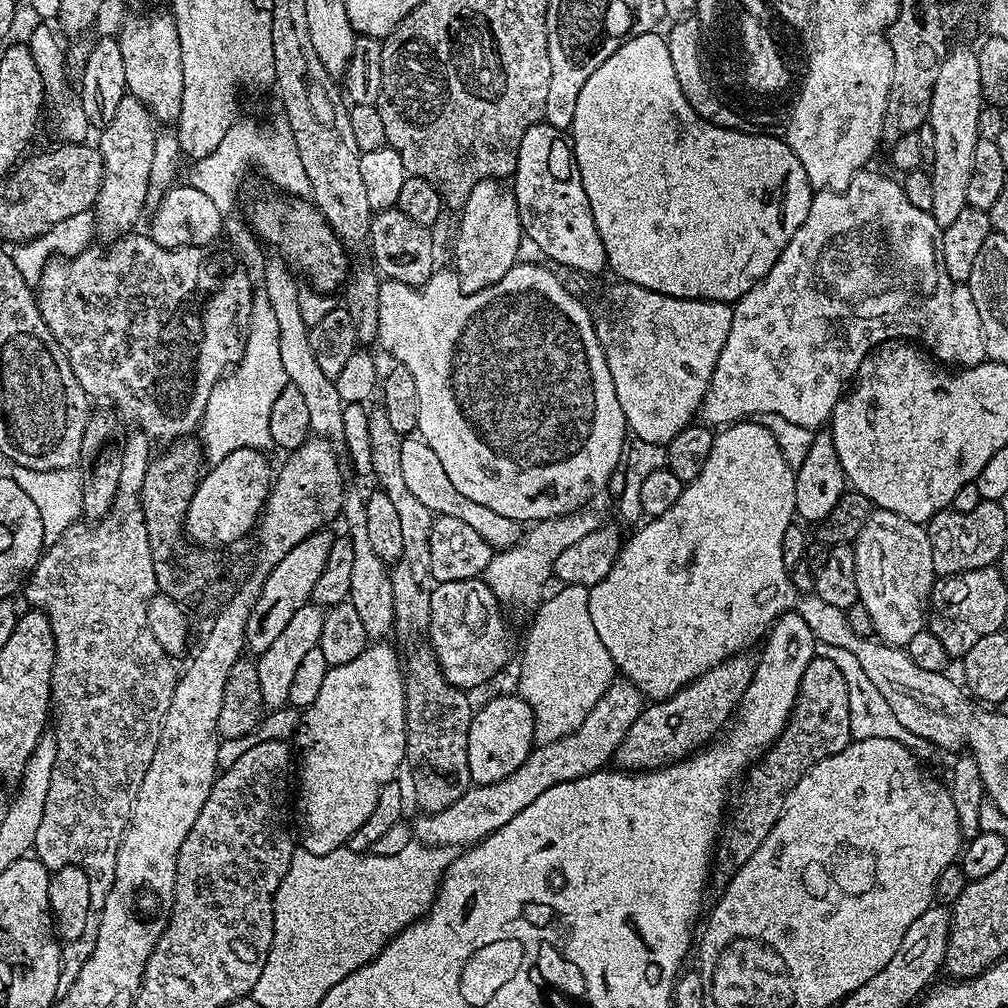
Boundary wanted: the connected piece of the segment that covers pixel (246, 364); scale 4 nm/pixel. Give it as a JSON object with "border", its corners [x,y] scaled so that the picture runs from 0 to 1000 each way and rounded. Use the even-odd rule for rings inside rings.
{"border":[[[261,288],[251,289],[250,311],[240,355],[232,368],[223,371],[212,383],[208,389],[208,399],[204,399],[202,416],[198,418],[196,431],[202,435],[201,455],[212,461],[241,444],[269,445],[268,407],[285,381],[286,372],[276,347],[276,315],[272,313],[272,304]]]}

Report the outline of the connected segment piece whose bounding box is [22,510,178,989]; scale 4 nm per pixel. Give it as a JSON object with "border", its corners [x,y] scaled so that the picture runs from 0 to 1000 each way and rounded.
{"border":[[[138,506],[128,507],[128,512],[118,520],[112,514],[104,514],[98,519],[76,518],[60,530],[60,534],[47,541],[40,550],[36,563],[23,580],[22,588],[29,595],[31,602],[37,607],[46,609],[50,617],[50,625],[54,625],[54,665],[52,666],[52,697],[54,703],[54,727],[57,734],[57,752],[54,755],[53,767],[50,771],[49,788],[46,790],[42,815],[38,821],[35,852],[40,853],[50,863],[62,859],[79,861],[85,867],[89,879],[89,903],[85,907],[85,923],[77,927],[77,931],[66,934],[60,941],[60,979],[67,980],[77,970],[77,962],[93,946],[93,937],[97,931],[97,919],[101,915],[101,903],[105,899],[105,891],[109,887],[109,879],[113,879],[113,865],[119,836],[127,815],[131,812],[131,801],[137,788],[137,780],[141,780],[141,772],[145,772],[145,764],[149,764],[149,752],[153,752],[153,744],[157,744],[157,732],[161,728],[161,716],[165,712],[165,704],[169,704],[169,692],[173,692],[173,685],[177,674],[177,663],[174,663],[172,652],[167,650],[161,641],[157,641],[157,633],[149,627],[147,616],[147,598],[156,590],[155,570],[153,569],[153,554],[149,554],[149,538],[147,527],[143,521],[143,510]]]}

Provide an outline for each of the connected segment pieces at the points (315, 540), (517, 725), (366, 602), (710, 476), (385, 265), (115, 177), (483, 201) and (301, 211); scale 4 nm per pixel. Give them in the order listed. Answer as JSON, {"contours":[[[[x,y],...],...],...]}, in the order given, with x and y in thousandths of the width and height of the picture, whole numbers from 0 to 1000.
{"contours":[[[[325,526],[309,528],[303,536],[296,538],[296,542],[292,542],[292,546],[288,546],[288,550],[284,550],[284,554],[280,554],[280,558],[276,558],[276,562],[272,562],[272,565],[268,565],[260,581],[260,589],[256,589],[252,605],[248,605],[248,613],[244,617],[242,638],[247,648],[268,645],[268,640],[274,636],[276,629],[280,629],[288,613],[292,613],[292,609],[309,596],[312,577],[315,577],[319,565],[323,565],[323,554],[327,554],[330,535],[330,529],[325,529]]],[[[514,688],[492,690],[471,703],[465,724],[465,772],[469,779],[498,776],[527,748],[532,733],[532,713]]],[[[344,487],[341,491],[339,516],[342,516],[345,524],[345,535],[348,538],[348,546],[351,547],[350,568],[347,569],[347,591],[345,597],[351,601],[358,614],[359,621],[368,636],[375,637],[388,630],[392,624],[391,615],[391,587],[388,566],[385,562],[375,554],[375,550],[368,541],[364,529],[364,513],[362,493]]],[[[731,419],[709,430],[707,444],[699,458],[695,470],[690,476],[678,481],[676,493],[671,500],[656,512],[644,515],[640,524],[618,539],[615,552],[609,558],[605,569],[597,573],[589,582],[583,584],[583,600],[585,613],[589,617],[589,625],[593,625],[593,633],[597,633],[597,641],[605,645],[605,653],[609,657],[612,668],[628,679],[636,690],[647,696],[664,694],[669,688],[676,687],[682,679],[693,675],[696,669],[712,661],[717,655],[723,655],[731,647],[745,644],[746,638],[757,636],[760,628],[770,615],[791,602],[792,588],[785,579],[783,563],[776,558],[776,530],[788,519],[790,512],[790,470],[781,460],[773,446],[764,427],[754,419]]],[[[395,205],[374,210],[370,213],[365,229],[367,247],[369,246],[368,261],[375,267],[378,275],[394,278],[408,286],[417,286],[435,266],[433,242],[429,239],[429,233],[426,227],[415,224],[411,216],[399,212]]],[[[126,93],[121,101],[117,101],[117,110],[110,121],[98,128],[97,146],[101,153],[103,176],[93,203],[96,235],[104,234],[104,239],[110,240],[130,231],[139,213],[144,212],[156,128],[156,120],[152,119],[147,106],[137,101],[137,97]]],[[[479,179],[466,188],[466,196],[462,196],[455,214],[450,269],[460,290],[474,290],[502,276],[502,272],[517,257],[516,238],[520,234],[520,226],[516,223],[512,193],[497,180]]],[[[281,196],[282,198],[258,198],[250,206],[248,223],[251,230],[263,243],[271,242],[278,249],[277,257],[285,262],[291,271],[303,274],[317,290],[329,290],[338,285],[346,277],[345,254],[343,243],[329,225],[321,219],[321,214],[305,197]]]]}

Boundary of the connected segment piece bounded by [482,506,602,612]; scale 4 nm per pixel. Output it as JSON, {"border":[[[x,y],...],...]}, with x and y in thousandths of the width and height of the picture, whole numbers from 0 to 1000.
{"border":[[[580,502],[573,508],[566,508],[549,516],[529,519],[525,523],[528,525],[524,524],[519,529],[515,540],[493,547],[489,551],[486,562],[482,562],[478,574],[486,581],[486,585],[492,591],[492,596],[501,604],[509,603],[512,607],[520,607],[523,603],[531,604],[541,590],[540,582],[543,581],[544,575],[549,574],[550,554],[554,554],[554,550],[558,550],[562,542],[569,542],[569,538],[581,534],[581,530],[590,527],[591,524],[596,523],[596,520],[594,510],[587,505],[587,502]]]}

